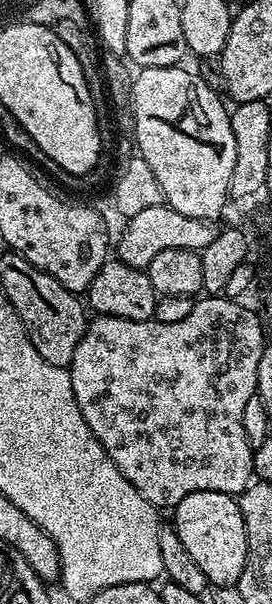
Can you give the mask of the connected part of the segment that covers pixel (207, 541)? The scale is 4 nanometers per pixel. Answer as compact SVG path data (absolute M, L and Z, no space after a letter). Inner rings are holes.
M192 492L192 496L184 496L184 500L180 500L180 504L173 507L172 514L172 525L180 536L180 544L188 548L188 553L192 555L192 560L196 560L200 572L204 572L207 583L211 587L237 587L240 572L244 572L246 563L246 525L238 507L238 498L224 492Z

